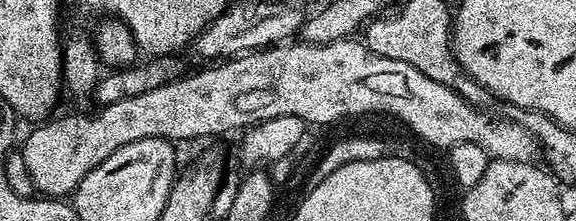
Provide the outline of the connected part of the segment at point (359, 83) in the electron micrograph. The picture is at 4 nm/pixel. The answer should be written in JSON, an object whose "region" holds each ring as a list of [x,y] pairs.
{"region":[[[342,40],[331,44],[298,41],[297,46],[291,45],[278,44],[221,60],[206,65],[209,67],[198,74],[182,73],[172,82],[151,88],[151,92],[139,92],[139,96],[127,96],[123,100],[115,100],[115,104],[110,106],[101,106],[94,114],[76,112],[65,114],[62,118],[53,116],[34,125],[37,127],[19,146],[19,153],[27,163],[27,172],[31,172],[34,191],[54,200],[72,195],[79,180],[83,180],[91,168],[103,164],[103,160],[107,160],[111,152],[123,148],[123,144],[135,144],[135,140],[168,138],[181,144],[184,138],[209,138],[212,134],[225,134],[228,130],[241,132],[279,116],[295,116],[306,124],[313,125],[314,122],[317,126],[329,126],[340,118],[353,118],[356,114],[390,114],[403,125],[410,126],[422,143],[425,141],[433,146],[452,148],[464,142],[474,142],[483,147],[493,160],[533,162],[538,157],[539,143],[520,121],[508,122],[505,118],[484,114],[481,108],[468,102],[451,87],[439,84],[439,80],[431,80],[431,76],[423,76],[419,68],[411,68],[411,64],[403,64],[403,60],[375,56],[375,52],[366,48],[364,41]]]}

